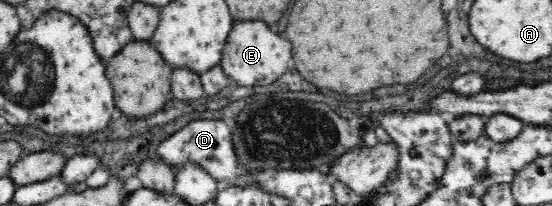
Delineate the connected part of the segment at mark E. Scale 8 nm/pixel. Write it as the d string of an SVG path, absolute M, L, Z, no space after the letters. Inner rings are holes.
M237 20L223 48L221 67L239 86L265 86L271 84L287 70L291 60L291 42L275 34L265 22Z

